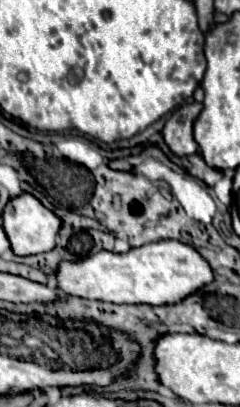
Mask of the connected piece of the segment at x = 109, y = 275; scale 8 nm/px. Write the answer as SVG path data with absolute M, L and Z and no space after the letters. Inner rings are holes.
M158 240L132 248L126 254L114 254L100 250L78 262L60 262L58 288L70 296L82 296L118 304L178 304L184 298L196 294L200 288L214 280L214 272L206 258L190 244L180 240Z

